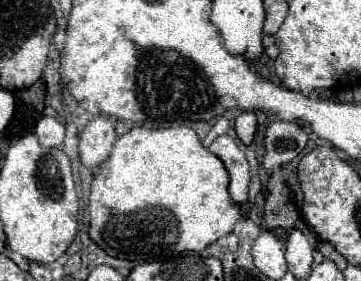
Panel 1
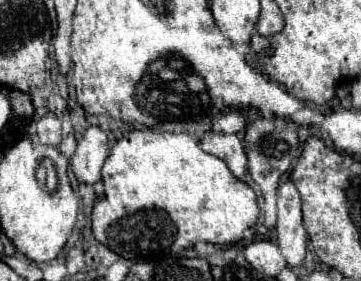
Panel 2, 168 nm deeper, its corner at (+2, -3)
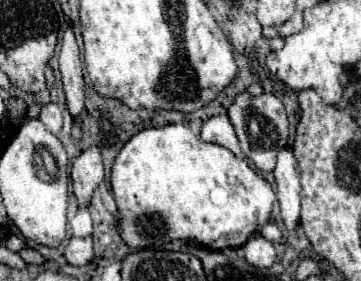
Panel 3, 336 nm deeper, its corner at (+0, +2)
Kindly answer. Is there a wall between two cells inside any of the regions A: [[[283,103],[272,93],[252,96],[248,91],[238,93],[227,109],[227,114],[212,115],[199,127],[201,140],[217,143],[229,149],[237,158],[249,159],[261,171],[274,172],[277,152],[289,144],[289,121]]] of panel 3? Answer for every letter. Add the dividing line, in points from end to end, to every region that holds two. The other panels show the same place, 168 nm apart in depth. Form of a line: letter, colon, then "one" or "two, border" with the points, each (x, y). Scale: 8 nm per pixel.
A: two, border (227, 113), (240, 149), (245, 156)

